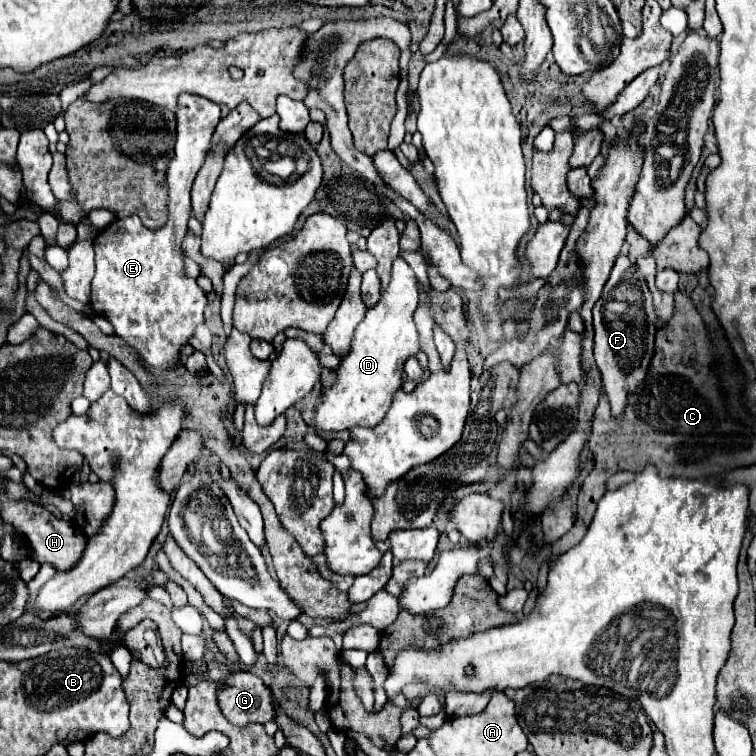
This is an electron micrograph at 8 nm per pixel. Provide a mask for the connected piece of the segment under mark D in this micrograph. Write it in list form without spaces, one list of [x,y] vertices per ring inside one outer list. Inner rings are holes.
[[[398,257],[392,265],[392,281],[388,289],[382,293],[382,299],[366,311],[364,321],[354,331],[350,351],[340,357],[340,365],[334,369],[334,383],[320,391],[320,403],[314,407],[316,429],[338,431],[330,429],[332,423],[340,423],[340,429],[350,429],[354,425],[374,427],[384,419],[392,395],[402,385],[404,361],[418,353],[418,331],[414,325],[416,307],[418,281],[408,263]]]

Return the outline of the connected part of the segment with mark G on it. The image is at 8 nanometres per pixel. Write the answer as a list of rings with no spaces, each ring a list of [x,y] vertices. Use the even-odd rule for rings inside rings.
[[[232,671],[228,677],[220,679],[218,685],[218,707],[224,713],[224,717],[236,727],[274,721],[270,689],[254,673]]]

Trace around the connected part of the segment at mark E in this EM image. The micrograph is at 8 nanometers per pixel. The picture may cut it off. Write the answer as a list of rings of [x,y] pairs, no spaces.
[[[182,93],[178,97],[176,119],[176,155],[166,179],[170,187],[168,223],[158,231],[150,231],[136,215],[130,215],[116,219],[94,237],[96,275],[92,279],[90,305],[94,313],[114,325],[118,337],[142,355],[144,367],[152,375],[164,375],[180,363],[178,349],[188,343],[194,329],[204,321],[206,307],[206,295],[196,285],[196,279],[184,275],[182,239],[188,229],[188,217],[192,215],[192,183],[210,149],[210,139],[220,121],[220,105],[198,95]]]

